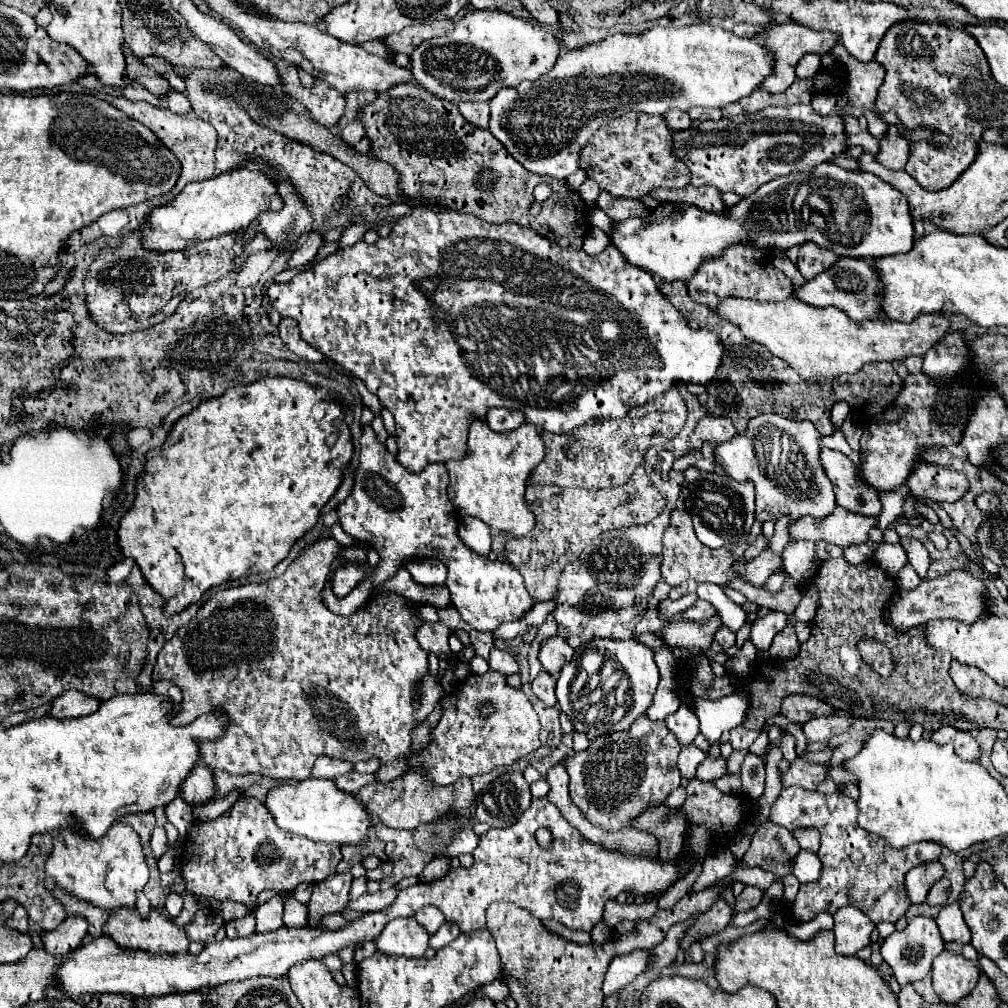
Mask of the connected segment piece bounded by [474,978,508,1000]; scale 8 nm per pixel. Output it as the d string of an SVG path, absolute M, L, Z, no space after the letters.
M494 980L494 984L490 986L482 986L480 990L474 992L474 996L480 996L480 998L492 998L492 1000L504 1000L508 996L506 992L506 984L502 984L502 980Z

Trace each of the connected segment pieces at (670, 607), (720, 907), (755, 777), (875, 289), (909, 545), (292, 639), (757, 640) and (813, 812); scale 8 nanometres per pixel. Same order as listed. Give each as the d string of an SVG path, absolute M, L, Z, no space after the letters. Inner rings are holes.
M696 594L682 596L680 600L670 600L670 598L666 598L666 600L662 600L662 602L658 604L658 608L660 608L660 612L662 612L662 616L664 616L666 620L674 620L678 612L686 610L686 608L688 608L690 604L694 604L696 600L698 600Z
M716 900L716 904L714 904L708 912L704 912L704 914L698 918L698 922L692 926L690 934L682 940L682 948L686 950L686 948L688 948L690 944L694 944L700 936L712 936L712 934L724 930L724 928L728 926L730 918L732 918L732 908L728 906L728 902Z
M748 752L744 762L742 762L742 772L740 772L740 780L742 780L742 790L746 798L758 800L764 792L764 762L760 756Z
M840 258L834 266L816 274L812 280L806 280L804 284L794 286L792 294L800 302L810 304L810 306L842 308L852 320L858 320L858 322L864 320L864 318L880 318L882 316L880 304L878 304L878 296L880 296L878 276L872 270L872 266L866 260L860 260L860 258Z
M904 536L904 538L900 538L900 546L906 550L908 560L910 560L910 564L914 566L916 574L918 574L920 578L924 578L926 572L928 572L928 568L930 568L930 562L932 562L928 550L924 548L924 544L922 544L920 540L912 538L912 536Z
M320 538L314 544L306 546L300 550L300 556L288 566L288 570L272 580L260 582L260 584L244 584L244 586L236 586L236 588L228 588L228 590L220 590L214 596L210 596L208 602L204 602L198 612L194 614L194 618L178 628L178 632L164 644L162 652L158 654L156 666L154 666L154 680L170 680L174 684L180 686L184 698L182 698L182 708L176 714L176 718L172 720L172 724L176 726L186 726L190 722L194 722L198 716L212 712L212 706L220 706L226 716L232 720L226 734L220 740L214 742L202 742L200 744L200 752L202 758L208 766L212 768L220 768L226 770L228 774L262 774L268 778L296 778L296 780L306 780L312 774L312 766L314 760L318 756L330 756L330 758L340 758L340 760L350 760L350 762L360 762L360 760L370 760L370 758L380 758L382 762L390 762L394 758L406 758L410 754L410 732L422 724L428 714L432 712L432 708L436 706L436 702L442 700L442 688L434 682L434 678L428 676L428 652L424 652L416 640L416 632L418 628L424 624L422 618L418 618L418 606L416 602L410 602L394 592L378 592L374 596L370 596L366 600L366 604L362 608L358 608L354 614L342 618L332 614L324 602L322 602L322 590L326 586L328 574L330 574L330 566L332 562L342 554L342 546L332 538ZM422 680L424 688L422 688L422 702L418 712L412 712L412 686Z
M770 610L768 614L756 618L756 622L752 624L752 632L750 632L750 640L758 650L768 650L772 644L772 638L784 630L788 626L788 616L784 612L778 610Z
M798 786L784 788L780 798L772 804L769 819L788 828L810 828L814 826L820 832L820 850L818 858L822 860L822 872L816 882L800 884L796 900L790 906L784 906L784 914L798 922L810 922L816 914L828 912L834 914L840 906L860 908L874 924L896 922L912 906L904 878L910 868L936 860L940 856L940 846L936 842L918 842L902 850L890 848L880 836L864 832L856 824L856 802L842 794L816 794L802 790Z

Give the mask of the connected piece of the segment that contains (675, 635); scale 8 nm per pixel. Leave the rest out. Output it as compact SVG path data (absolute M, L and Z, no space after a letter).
M712 616L710 620L700 620L700 622L678 620L668 624L668 628L664 628L660 636L670 646L680 646L696 652L696 650L708 650L708 646L712 644L714 632L720 626L722 626L722 618L718 616Z

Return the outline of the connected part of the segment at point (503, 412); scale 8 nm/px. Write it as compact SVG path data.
M490 408L486 414L490 428L496 432L508 432L518 428L524 422L524 414L520 410L506 410L506 408Z

